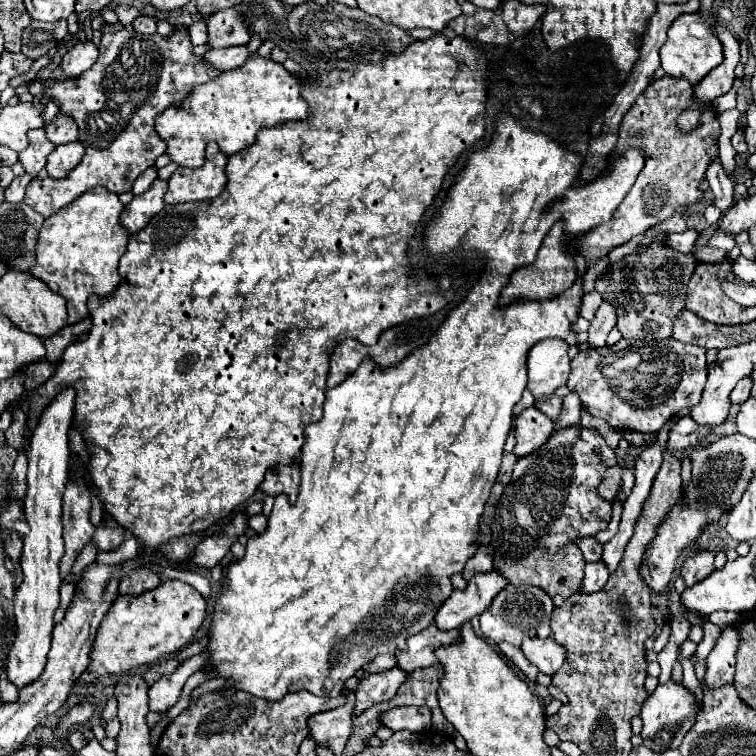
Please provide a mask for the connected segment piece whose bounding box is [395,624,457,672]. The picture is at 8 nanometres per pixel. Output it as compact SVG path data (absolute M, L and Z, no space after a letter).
M429 624L429 628L407 638L407 652L395 654L397 668L411 672L417 668L433 666L433 664L437 664L437 658L433 658L435 648L453 644L455 640L457 640L457 630L441 632L435 624Z

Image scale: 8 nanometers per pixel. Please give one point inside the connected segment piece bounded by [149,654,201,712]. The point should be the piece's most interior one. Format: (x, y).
(165, 692)

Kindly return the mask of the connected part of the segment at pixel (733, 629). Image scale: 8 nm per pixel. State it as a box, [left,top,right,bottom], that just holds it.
[705,626,741,688]

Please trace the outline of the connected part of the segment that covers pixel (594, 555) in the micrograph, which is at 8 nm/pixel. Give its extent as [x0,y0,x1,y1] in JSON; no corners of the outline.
[577,538,603,562]

